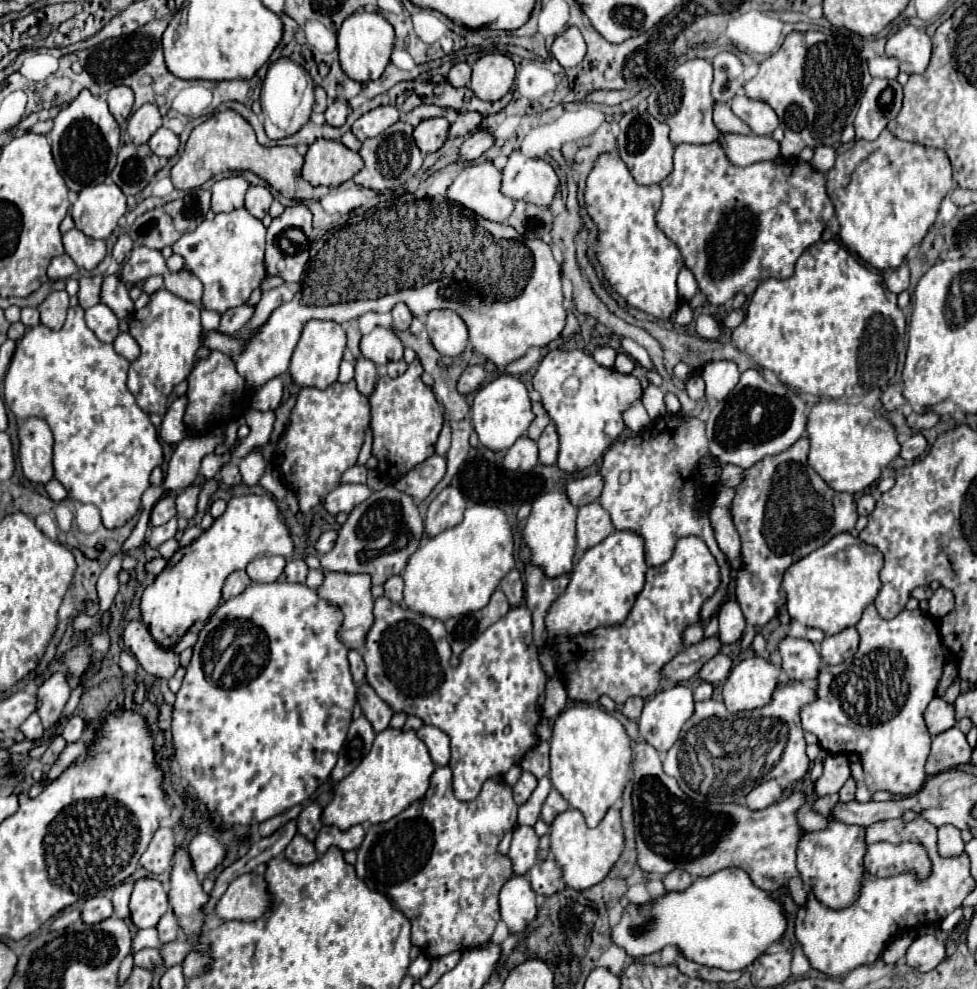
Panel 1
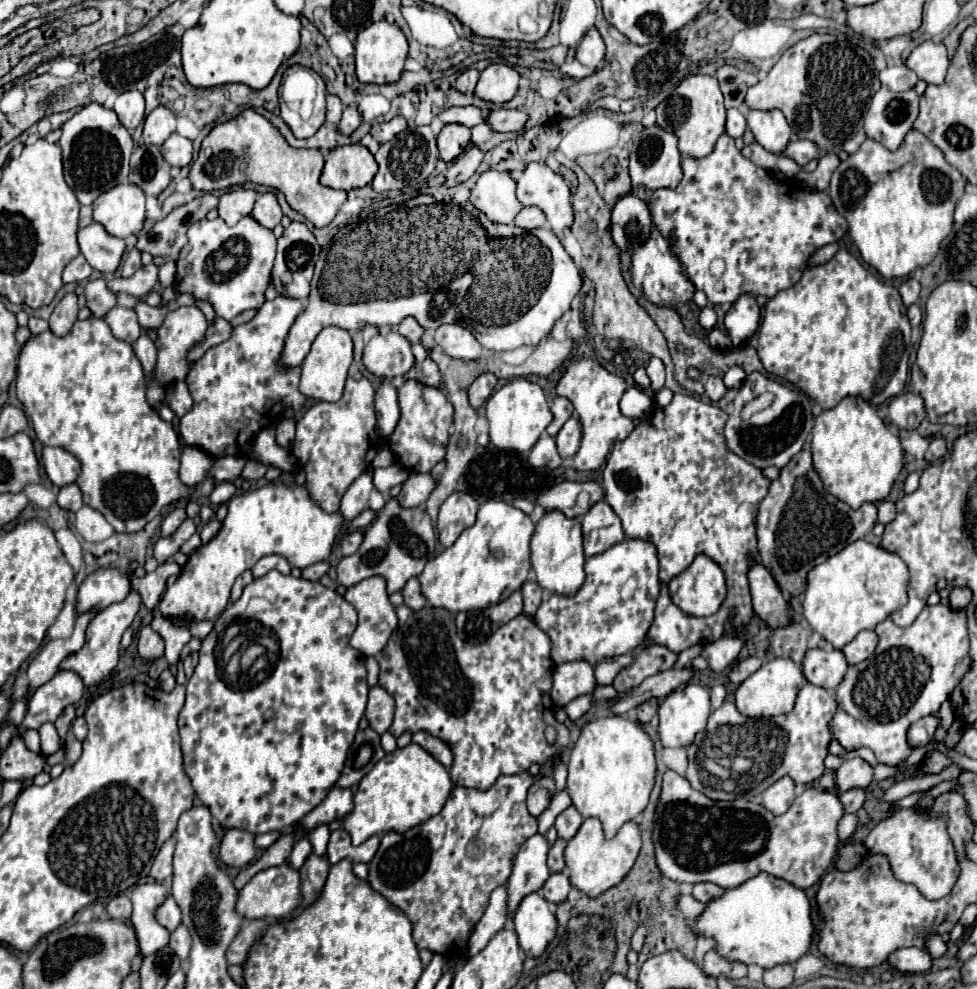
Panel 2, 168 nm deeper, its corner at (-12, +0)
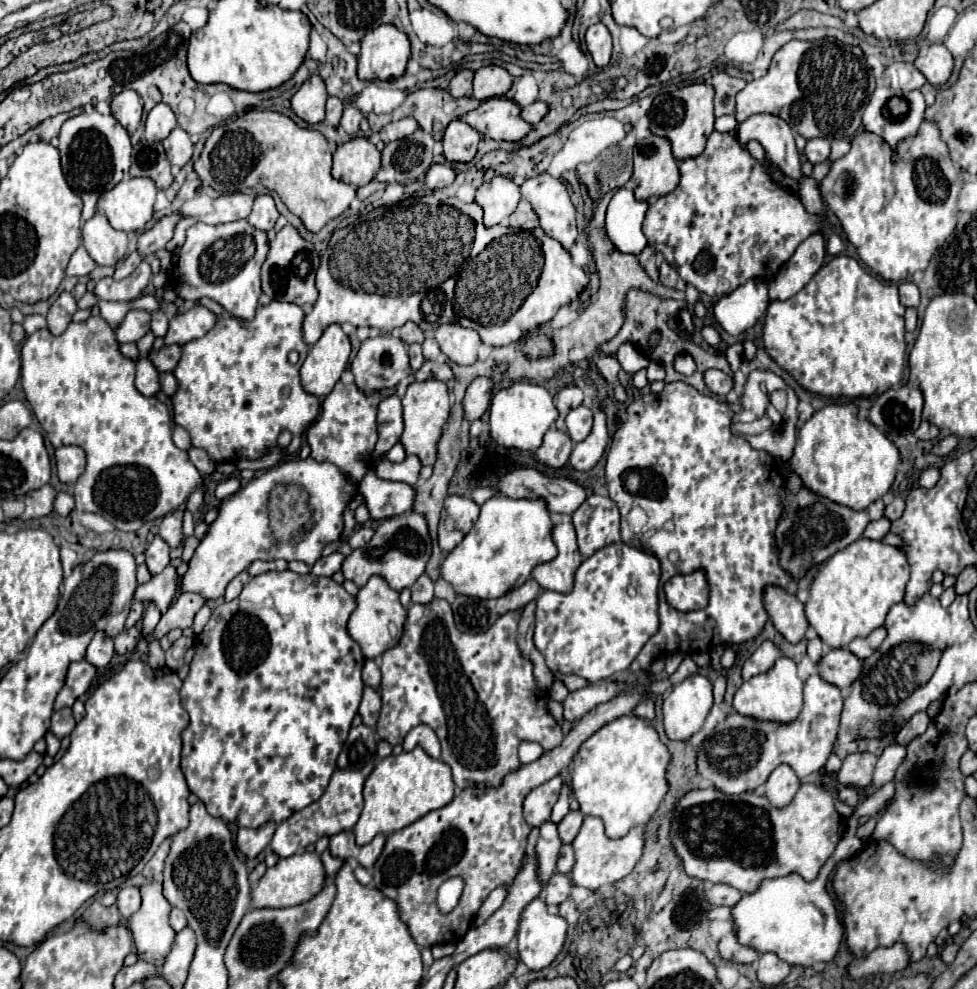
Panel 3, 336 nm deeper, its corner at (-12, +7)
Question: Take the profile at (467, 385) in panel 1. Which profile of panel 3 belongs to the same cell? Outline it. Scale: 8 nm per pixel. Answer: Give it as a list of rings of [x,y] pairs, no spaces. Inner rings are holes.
[[[476,378],[462,400],[462,410],[464,410],[464,420],[472,422],[482,418],[482,414],[488,410],[490,400],[492,400],[492,380],[488,378]]]

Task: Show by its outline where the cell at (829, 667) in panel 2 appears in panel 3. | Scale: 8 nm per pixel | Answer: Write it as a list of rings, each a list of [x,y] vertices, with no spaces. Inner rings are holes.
[[[848,648],[830,650],[818,662],[818,672],[824,680],[838,688],[850,686],[862,672],[862,660],[856,658]]]

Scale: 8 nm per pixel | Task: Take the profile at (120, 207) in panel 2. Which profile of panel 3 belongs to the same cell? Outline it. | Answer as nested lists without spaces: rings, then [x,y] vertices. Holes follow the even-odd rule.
[[[128,178],[104,192],[98,210],[106,214],[112,228],[122,232],[142,232],[154,214],[156,184],[148,178]]]

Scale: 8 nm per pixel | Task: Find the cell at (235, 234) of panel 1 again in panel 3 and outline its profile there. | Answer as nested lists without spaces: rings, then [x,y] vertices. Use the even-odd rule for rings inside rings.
[[[246,220],[210,226],[196,222],[186,230],[186,242],[172,254],[172,266],[168,270],[168,282],[182,300],[210,298],[218,302],[230,316],[240,320],[252,320],[260,288],[260,266],[268,254],[268,238],[258,228],[252,228]]]

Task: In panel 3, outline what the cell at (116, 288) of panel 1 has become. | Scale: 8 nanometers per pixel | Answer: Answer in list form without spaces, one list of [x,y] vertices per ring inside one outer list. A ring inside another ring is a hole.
[[[162,310],[152,312],[152,332],[156,338],[164,338],[168,332],[168,316]]]

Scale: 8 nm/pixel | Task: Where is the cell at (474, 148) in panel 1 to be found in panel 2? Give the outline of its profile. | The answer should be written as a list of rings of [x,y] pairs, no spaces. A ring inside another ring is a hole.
[[[470,147],[466,149],[460,157],[456,157],[446,173],[446,179],[448,179],[448,185],[456,185],[456,183],[462,183],[466,179],[470,179],[474,175],[474,171],[478,169],[478,165],[482,163],[484,159],[484,151],[478,149],[478,147]]]

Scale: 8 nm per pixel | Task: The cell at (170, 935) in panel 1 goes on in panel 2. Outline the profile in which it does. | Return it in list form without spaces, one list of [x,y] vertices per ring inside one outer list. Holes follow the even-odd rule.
[[[178,925],[172,933],[170,933],[170,947],[176,951],[176,955],[180,955],[180,959],[186,959],[190,953],[190,931],[184,925]]]

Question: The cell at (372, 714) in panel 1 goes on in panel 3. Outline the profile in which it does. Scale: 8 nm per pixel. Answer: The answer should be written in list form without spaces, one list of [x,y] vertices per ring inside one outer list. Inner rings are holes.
[[[364,688],[364,696],[362,696],[362,702],[360,702],[360,708],[358,708],[358,714],[362,716],[362,722],[370,728],[376,726],[378,722],[378,716],[380,716],[380,694],[372,688]]]

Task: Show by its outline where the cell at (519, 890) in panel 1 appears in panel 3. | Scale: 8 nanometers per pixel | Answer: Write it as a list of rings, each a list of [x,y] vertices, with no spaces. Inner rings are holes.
[[[542,898],[532,900],[522,912],[518,926],[518,958],[528,970],[538,972],[550,966],[566,940],[568,922],[562,916],[550,916]]]

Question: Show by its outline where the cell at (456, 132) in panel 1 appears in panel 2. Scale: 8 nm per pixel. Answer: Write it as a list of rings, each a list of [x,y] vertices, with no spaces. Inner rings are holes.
[[[494,109],[490,111],[488,115],[488,121],[486,125],[492,129],[492,131],[522,131],[524,123],[526,123],[528,115],[524,115],[524,111],[514,111],[514,109]]]

